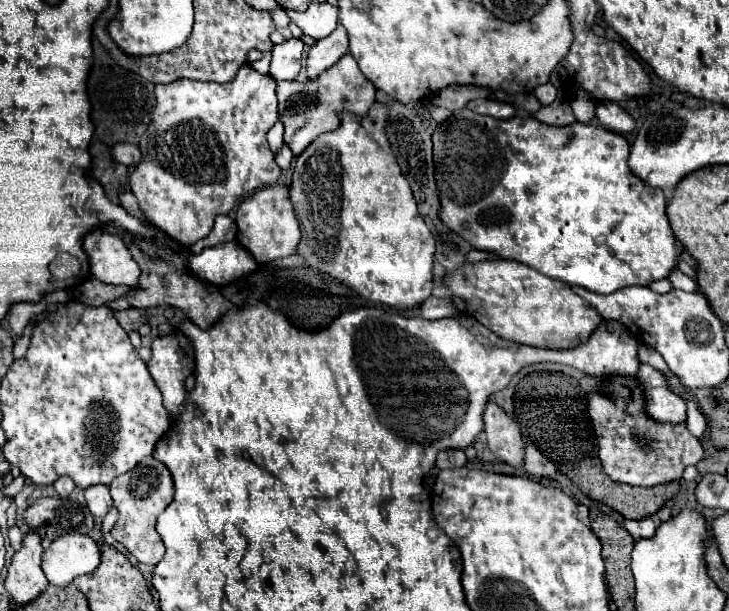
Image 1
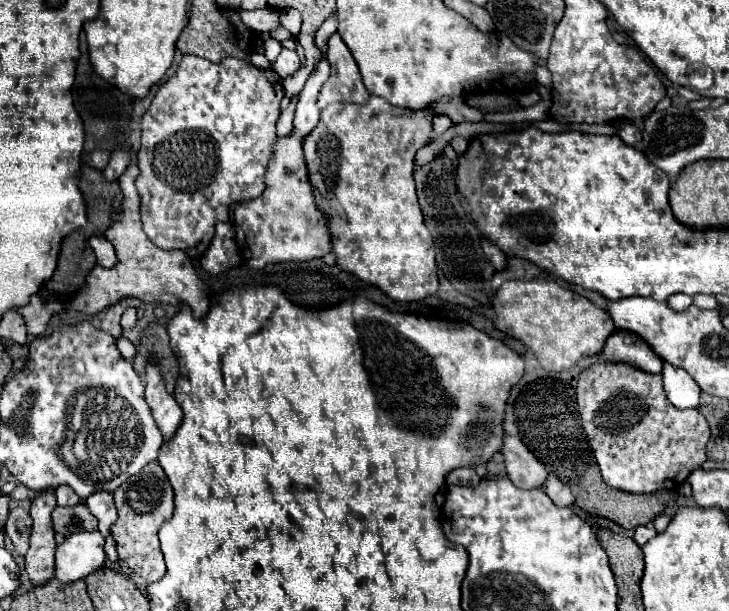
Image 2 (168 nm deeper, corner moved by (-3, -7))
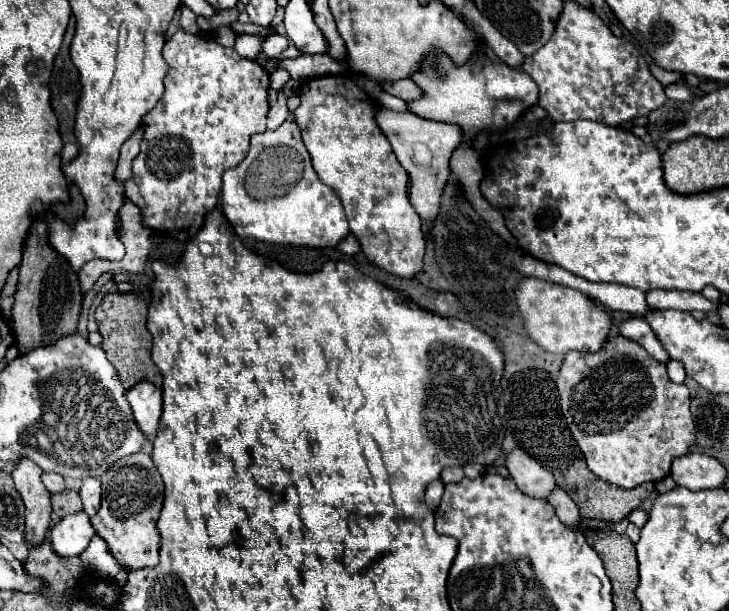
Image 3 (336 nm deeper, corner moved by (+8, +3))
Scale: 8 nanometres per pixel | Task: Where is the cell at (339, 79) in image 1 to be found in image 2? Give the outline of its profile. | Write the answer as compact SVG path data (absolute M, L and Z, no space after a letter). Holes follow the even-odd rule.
M338 34L330 36L326 56L332 64L332 76L328 78L328 84L322 86L318 104L332 104L332 102L364 104L368 102L370 92L364 88L358 66L348 46L342 42Z

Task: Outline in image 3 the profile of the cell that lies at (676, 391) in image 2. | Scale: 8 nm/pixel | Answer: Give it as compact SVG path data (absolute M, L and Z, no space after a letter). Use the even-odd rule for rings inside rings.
M669 360L669 362L667 362L667 372L669 372L669 378L675 380L677 384L683 384L683 382L685 382L685 368L683 368L681 362Z

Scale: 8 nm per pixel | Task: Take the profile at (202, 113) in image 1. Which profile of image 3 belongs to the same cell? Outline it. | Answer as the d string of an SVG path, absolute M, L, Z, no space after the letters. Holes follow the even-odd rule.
M177 30L165 42L163 58L169 64L165 94L145 116L145 138L139 156L133 160L133 176L125 182L125 194L141 210L143 224L169 238L191 242L203 226L205 214L217 204L221 174L245 158L253 132L265 132L269 74L257 62L241 58L235 48L225 48L211 38L189 34L185 30Z

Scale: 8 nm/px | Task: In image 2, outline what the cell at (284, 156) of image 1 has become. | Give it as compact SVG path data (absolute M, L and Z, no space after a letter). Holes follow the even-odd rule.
M294 96L292 104L290 104L286 110L282 110L282 114L280 114L280 118L278 118L278 136L280 136L280 138L290 136L290 132L292 132L292 118L294 118L296 102L298 102L298 96Z

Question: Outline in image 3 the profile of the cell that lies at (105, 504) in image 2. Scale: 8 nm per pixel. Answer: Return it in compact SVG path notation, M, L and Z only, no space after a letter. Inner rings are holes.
M85 478L79 494L83 498L83 512L93 516L101 504L101 482L97 478Z

